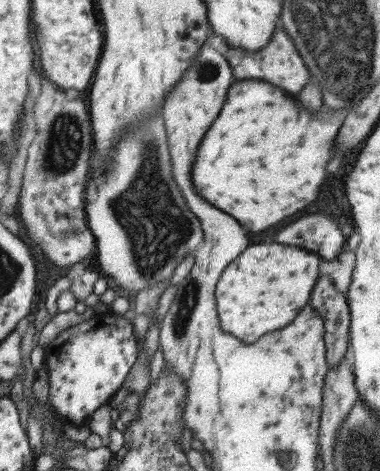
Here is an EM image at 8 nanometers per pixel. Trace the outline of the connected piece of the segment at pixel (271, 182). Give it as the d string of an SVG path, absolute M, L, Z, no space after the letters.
M235 79L227 88L225 104L217 120L211 124L207 136L203 136L201 146L197 148L197 158L191 172L197 192L201 192L201 196L205 196L209 204L221 208L223 212L229 212L229 216L233 216L241 226L253 232L265 230L285 220L317 198L317 192L327 178L325 166L335 152L333 148L337 130L344 123L347 113L345 109L335 111L326 107L325 112L319 110L309 118L309 112L297 106L293 98L295 97L285 94L282 88L265 81Z

